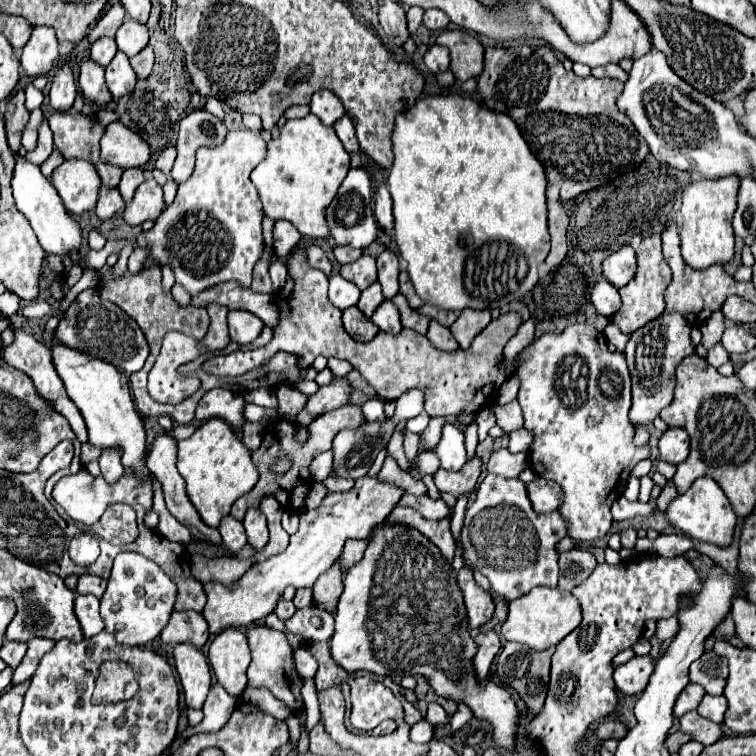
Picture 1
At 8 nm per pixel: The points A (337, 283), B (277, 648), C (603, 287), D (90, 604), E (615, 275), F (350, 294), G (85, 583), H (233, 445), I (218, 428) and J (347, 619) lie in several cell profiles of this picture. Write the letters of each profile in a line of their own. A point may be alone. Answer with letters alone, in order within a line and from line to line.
A F
B
C
D
E
G
H I
J

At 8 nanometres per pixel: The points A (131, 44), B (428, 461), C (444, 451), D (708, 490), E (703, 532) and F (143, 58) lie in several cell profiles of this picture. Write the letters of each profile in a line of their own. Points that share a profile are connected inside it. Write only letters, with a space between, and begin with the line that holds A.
A
B
C
D E
F

